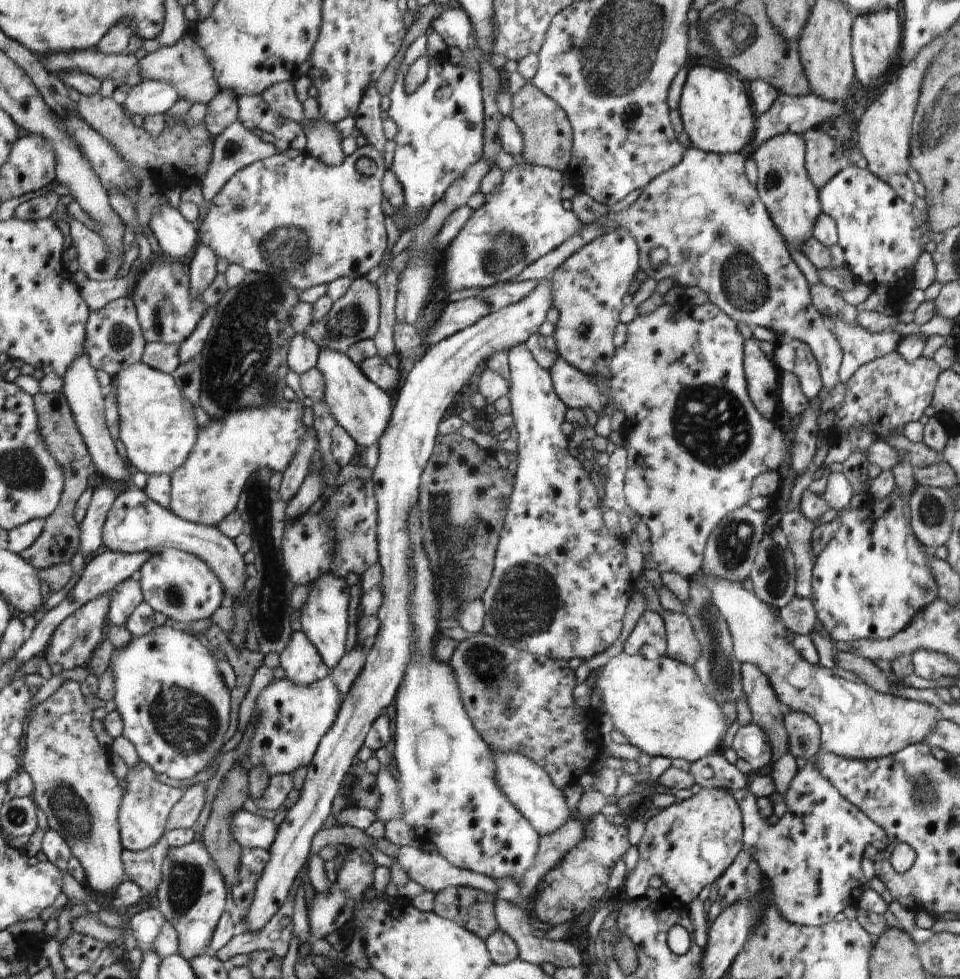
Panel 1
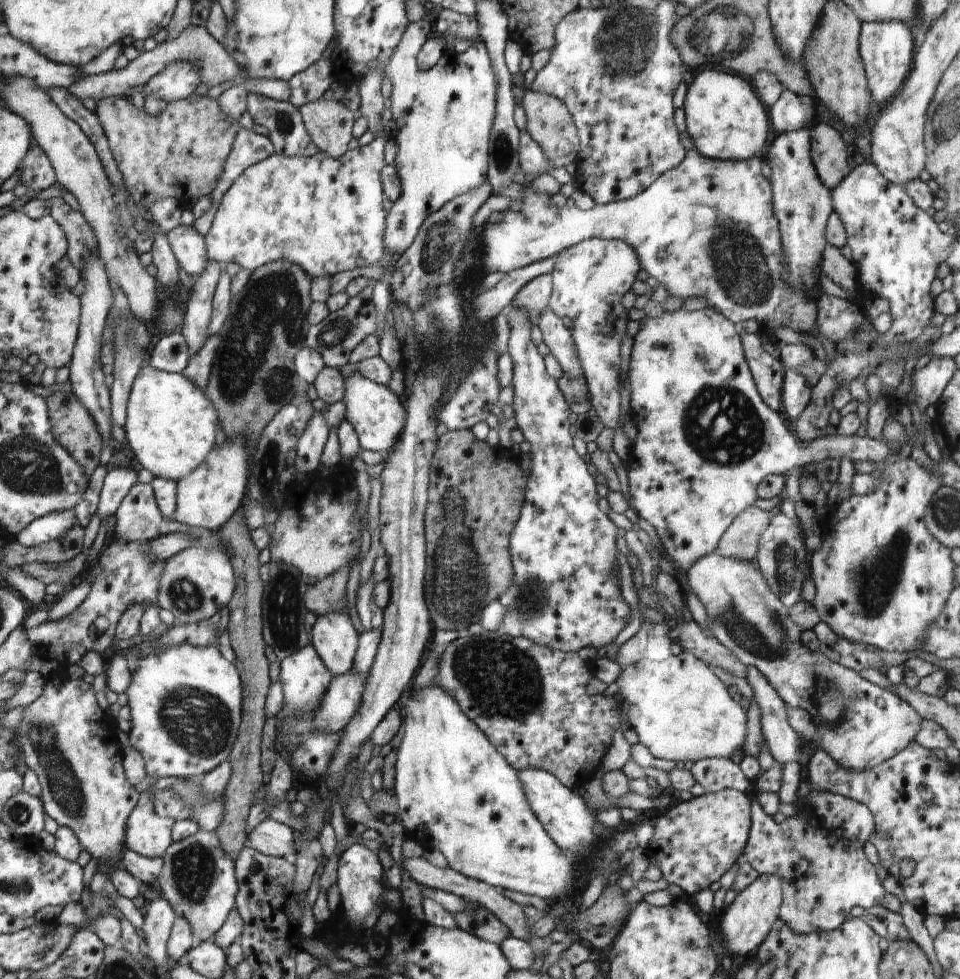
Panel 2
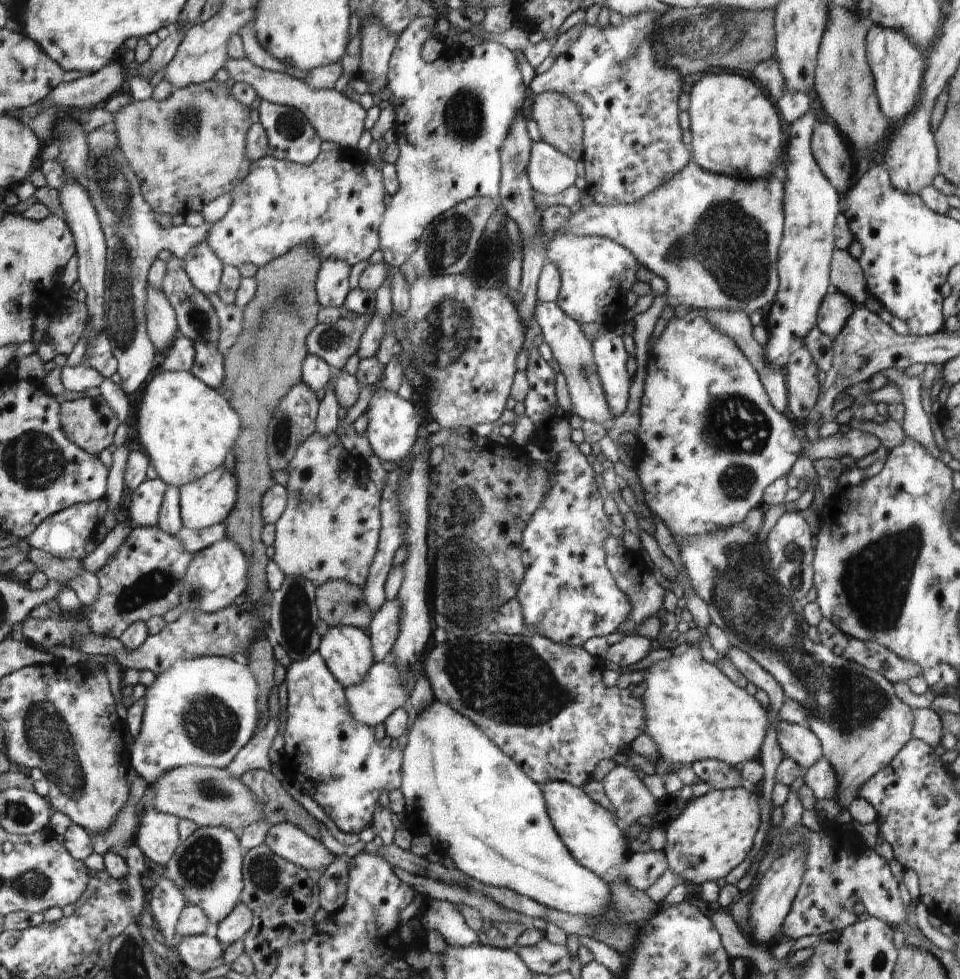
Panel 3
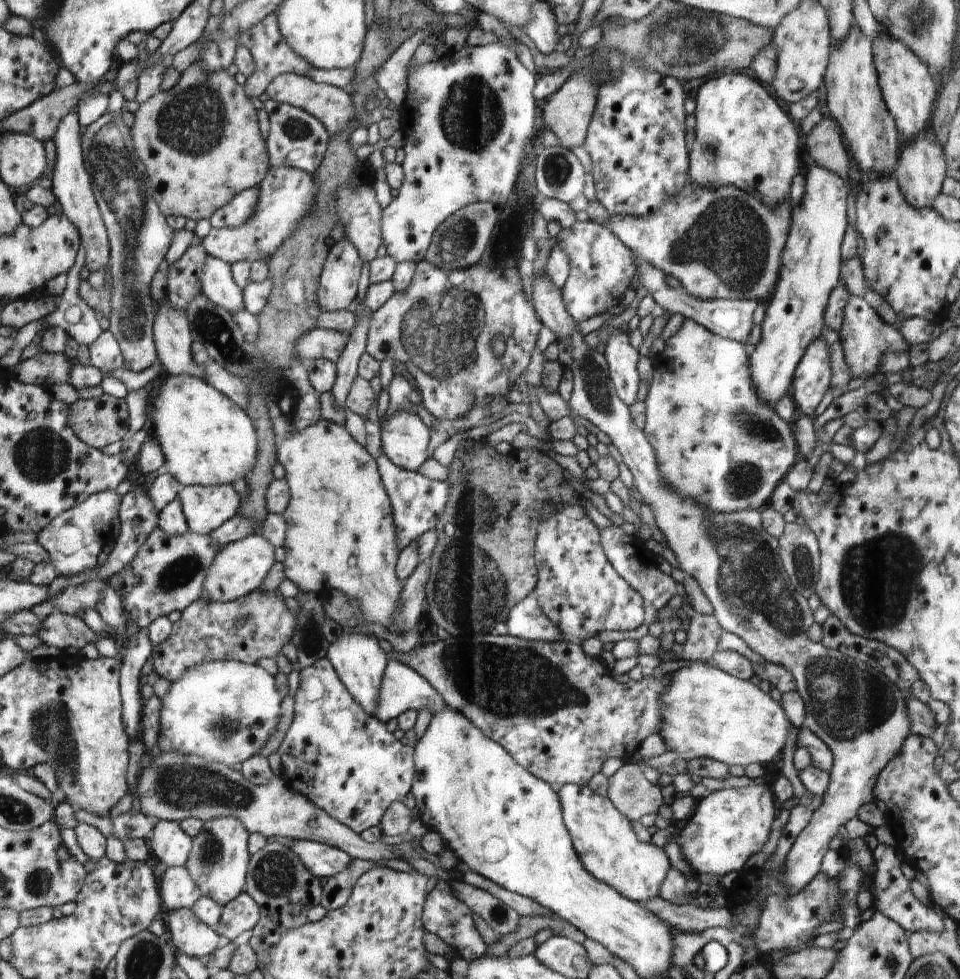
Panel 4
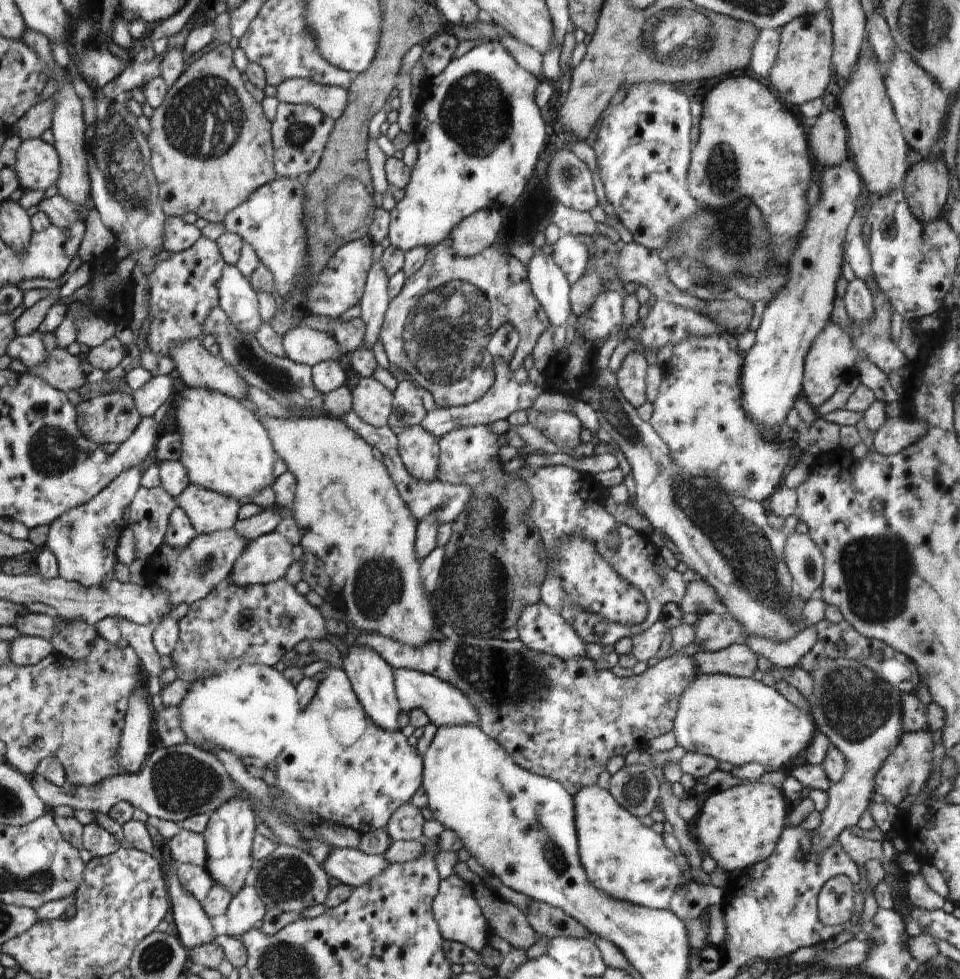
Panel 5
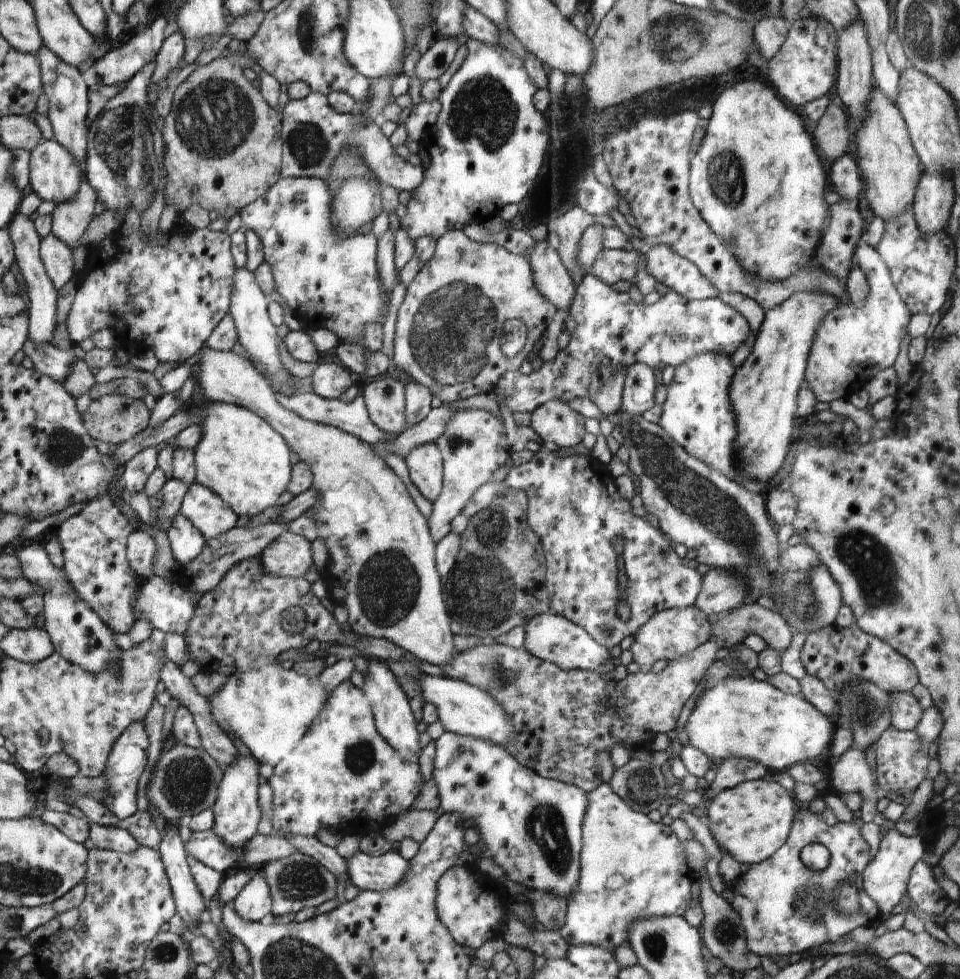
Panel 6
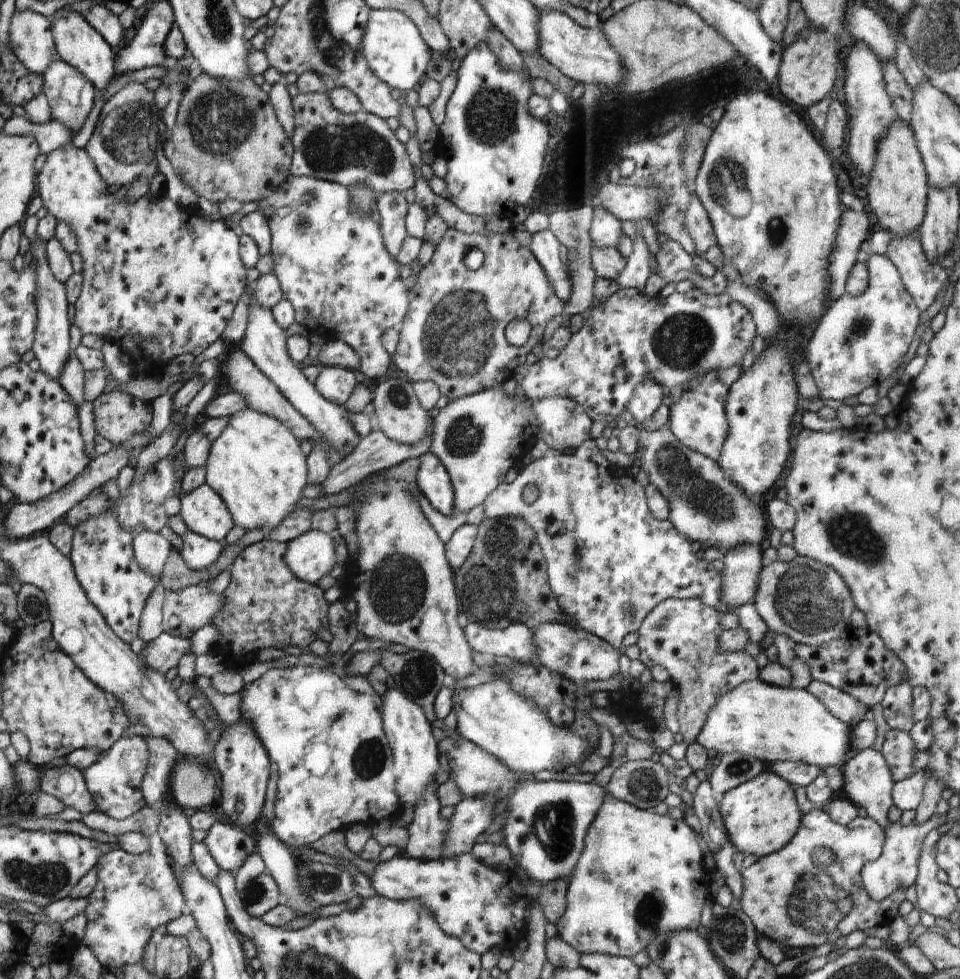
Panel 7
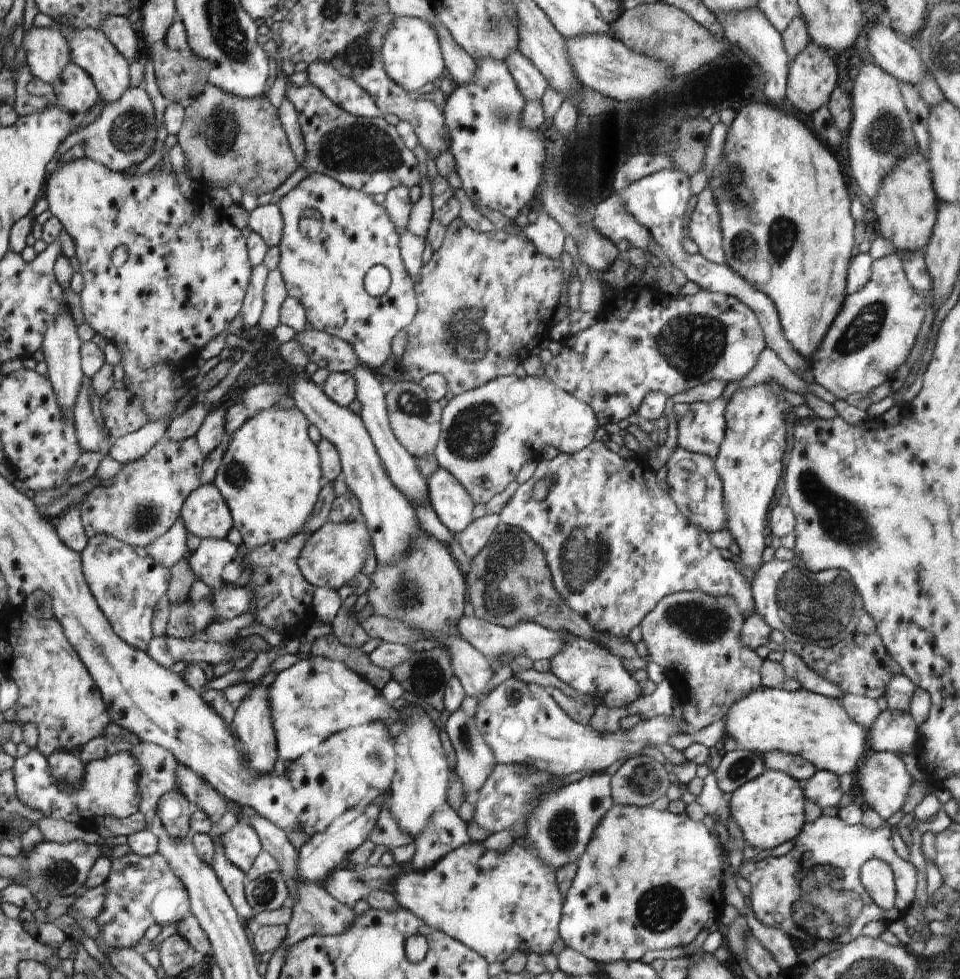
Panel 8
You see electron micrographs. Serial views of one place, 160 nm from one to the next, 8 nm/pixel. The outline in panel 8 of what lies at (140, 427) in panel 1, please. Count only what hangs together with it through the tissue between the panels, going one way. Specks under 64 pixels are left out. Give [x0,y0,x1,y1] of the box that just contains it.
[214,406,324,551]

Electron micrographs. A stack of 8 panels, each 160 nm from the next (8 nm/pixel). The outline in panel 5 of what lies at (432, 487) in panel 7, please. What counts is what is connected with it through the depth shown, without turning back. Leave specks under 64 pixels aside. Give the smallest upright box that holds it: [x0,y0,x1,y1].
[397,425,441,482]

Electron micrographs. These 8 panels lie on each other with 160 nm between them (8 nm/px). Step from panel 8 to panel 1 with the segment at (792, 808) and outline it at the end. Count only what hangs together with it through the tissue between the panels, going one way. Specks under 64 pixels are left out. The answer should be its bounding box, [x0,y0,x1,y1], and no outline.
[625,788,743,906]

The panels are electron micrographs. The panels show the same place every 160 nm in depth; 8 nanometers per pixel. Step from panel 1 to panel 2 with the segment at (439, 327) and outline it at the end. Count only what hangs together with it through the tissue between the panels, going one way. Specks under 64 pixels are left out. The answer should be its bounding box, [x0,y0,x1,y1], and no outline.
[473,256,557,324]

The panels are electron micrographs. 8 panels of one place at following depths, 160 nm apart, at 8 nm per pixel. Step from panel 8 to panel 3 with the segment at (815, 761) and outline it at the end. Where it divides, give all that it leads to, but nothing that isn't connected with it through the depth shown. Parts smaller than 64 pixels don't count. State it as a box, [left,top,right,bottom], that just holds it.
[644,633,770,767]

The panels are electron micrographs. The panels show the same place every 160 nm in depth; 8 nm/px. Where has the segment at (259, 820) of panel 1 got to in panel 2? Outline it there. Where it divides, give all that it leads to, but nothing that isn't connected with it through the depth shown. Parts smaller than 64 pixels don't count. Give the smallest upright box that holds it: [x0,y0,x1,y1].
[247,816,298,859]

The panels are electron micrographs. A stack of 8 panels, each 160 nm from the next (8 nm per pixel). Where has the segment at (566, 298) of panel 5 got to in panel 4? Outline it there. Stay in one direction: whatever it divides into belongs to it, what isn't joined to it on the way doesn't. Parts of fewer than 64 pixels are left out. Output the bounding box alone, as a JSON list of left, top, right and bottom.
[531,273,910,896]

